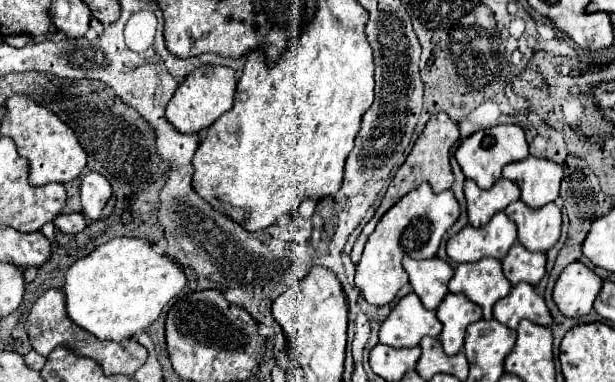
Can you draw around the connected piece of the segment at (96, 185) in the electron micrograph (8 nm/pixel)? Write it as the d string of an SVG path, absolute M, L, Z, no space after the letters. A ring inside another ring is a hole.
M89 172L81 182L81 202L83 214L89 220L99 220L101 210L105 208L107 200L113 196L111 184L97 172Z

